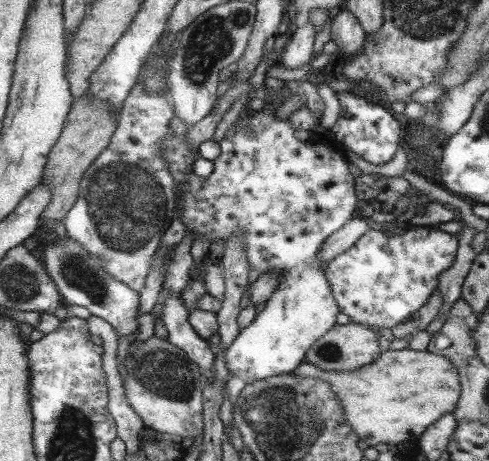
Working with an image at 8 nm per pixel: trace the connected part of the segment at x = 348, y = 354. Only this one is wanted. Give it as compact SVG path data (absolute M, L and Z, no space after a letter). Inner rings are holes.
M350 322L330 328L309 348L305 361L326 370L356 370L380 358L378 336Z

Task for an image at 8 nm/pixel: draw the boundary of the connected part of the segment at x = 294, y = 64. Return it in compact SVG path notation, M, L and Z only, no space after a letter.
M300 18L296 31L291 34L284 51L279 56L278 63L287 68L300 68L311 63L315 57L316 33L316 27L310 19Z

